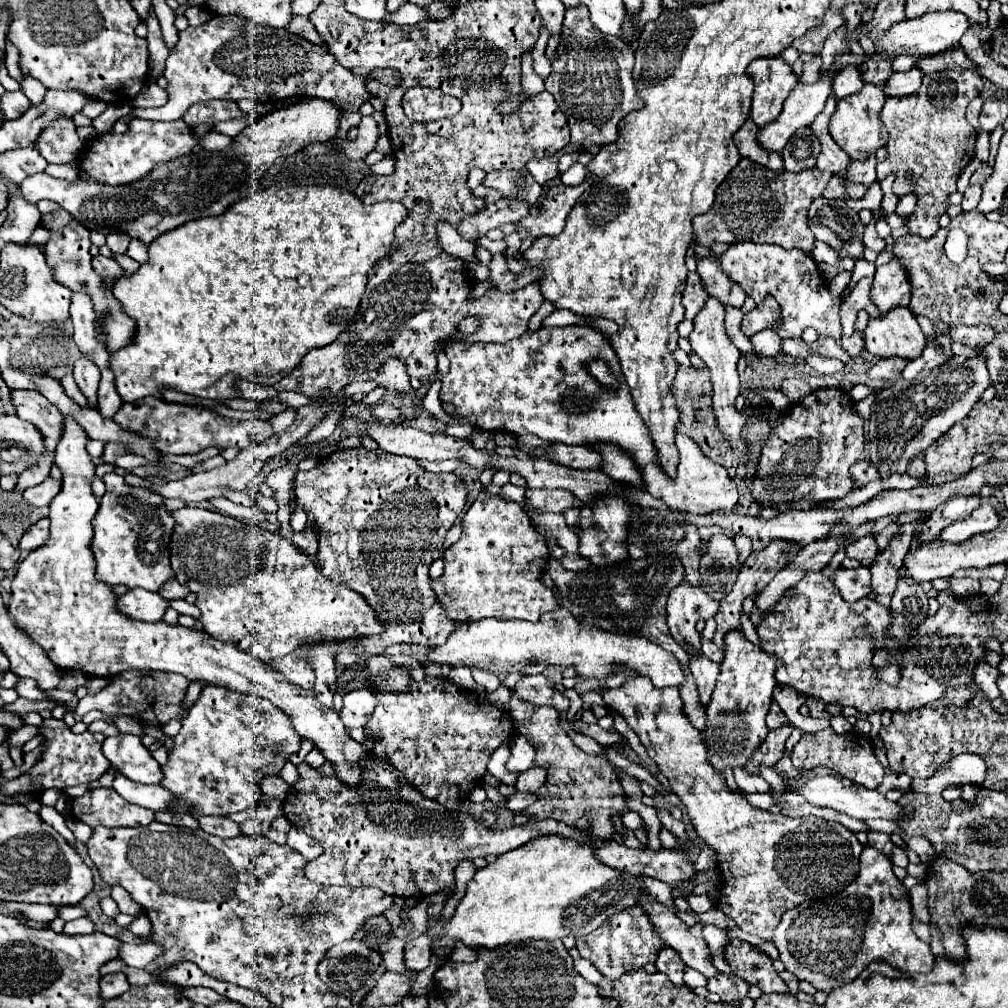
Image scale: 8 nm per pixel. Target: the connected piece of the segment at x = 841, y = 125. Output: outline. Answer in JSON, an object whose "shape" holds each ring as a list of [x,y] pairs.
{"shape":[[[865,84],[861,92],[839,100],[835,114],[831,116],[829,134],[837,142],[837,146],[851,156],[851,160],[867,160],[887,144],[887,128],[879,120],[879,110],[883,108],[885,102],[883,88],[885,88],[883,84],[881,86]]]}

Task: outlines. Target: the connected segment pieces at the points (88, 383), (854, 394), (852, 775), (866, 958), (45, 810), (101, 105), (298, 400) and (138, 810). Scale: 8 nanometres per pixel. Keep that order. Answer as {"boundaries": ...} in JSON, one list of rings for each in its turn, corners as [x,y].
{"boundaries":[[[[81,356],[75,364],[73,370],[73,378],[79,386],[79,390],[83,392],[83,396],[89,402],[89,408],[97,408],[97,382],[99,382],[99,368],[95,368],[95,364]]],[[[857,384],[855,385],[851,391],[848,392],[850,399],[857,403],[861,399],[867,397],[869,394],[877,394],[877,390],[874,390],[872,388],[867,387],[866,385],[863,384]]],[[[825,728],[815,734],[803,734],[799,742],[795,744],[795,748],[792,749],[791,762],[797,770],[813,770],[819,766],[831,768],[839,776],[843,776],[855,784],[867,786],[871,790],[877,788],[885,776],[881,764],[877,762],[875,754],[873,754],[873,742],[869,738],[865,738],[857,732],[849,732],[849,734],[839,736],[833,732],[833,728]]],[[[867,846],[861,854],[861,870],[853,884],[849,884],[841,894],[827,898],[811,900],[787,910],[775,928],[773,944],[779,950],[779,958],[785,964],[785,970],[793,972],[799,980],[813,984],[817,990],[831,992],[837,988],[837,982],[851,982],[857,974],[873,960],[891,964],[901,972],[931,972],[935,956],[931,954],[929,944],[921,942],[911,930],[911,904],[907,900],[905,886],[895,878],[891,870],[891,860],[885,858],[879,850]]],[[[41,804],[39,816],[41,816],[49,826],[53,826],[57,832],[61,832],[65,838],[69,838],[69,844],[73,846],[75,836],[73,836],[73,832],[69,832],[69,828],[67,828],[67,824],[65,824],[65,818],[61,818],[61,814],[59,814],[55,808],[49,808],[49,806]]],[[[89,99],[88,103],[82,109],[82,114],[87,117],[98,116],[107,108],[107,103],[97,100]]],[[[287,391],[279,392],[276,397],[278,397],[279,400],[294,409],[298,409],[301,406],[305,406],[314,400],[302,394]]],[[[97,788],[93,792],[75,798],[71,804],[71,816],[95,826],[149,826],[155,820],[155,814],[143,806],[125,802],[111,788]]]]}

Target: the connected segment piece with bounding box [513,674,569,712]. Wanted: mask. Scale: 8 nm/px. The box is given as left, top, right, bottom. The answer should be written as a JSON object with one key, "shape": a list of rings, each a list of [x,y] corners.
{"shape":[[[543,674],[521,678],[515,684],[513,694],[519,694],[519,698],[523,698],[525,702],[531,702],[535,706],[552,706],[559,712],[565,712],[569,708],[569,700],[561,692],[557,692],[556,687]]]}

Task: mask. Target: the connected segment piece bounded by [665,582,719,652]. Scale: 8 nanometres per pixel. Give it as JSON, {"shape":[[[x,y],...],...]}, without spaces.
{"shape":[[[681,582],[667,600],[667,626],[673,634],[675,642],[689,652],[689,646],[697,652],[701,650],[701,636],[695,630],[697,620],[713,618],[719,610],[719,602],[715,602],[701,588],[693,588],[687,582]]]}

